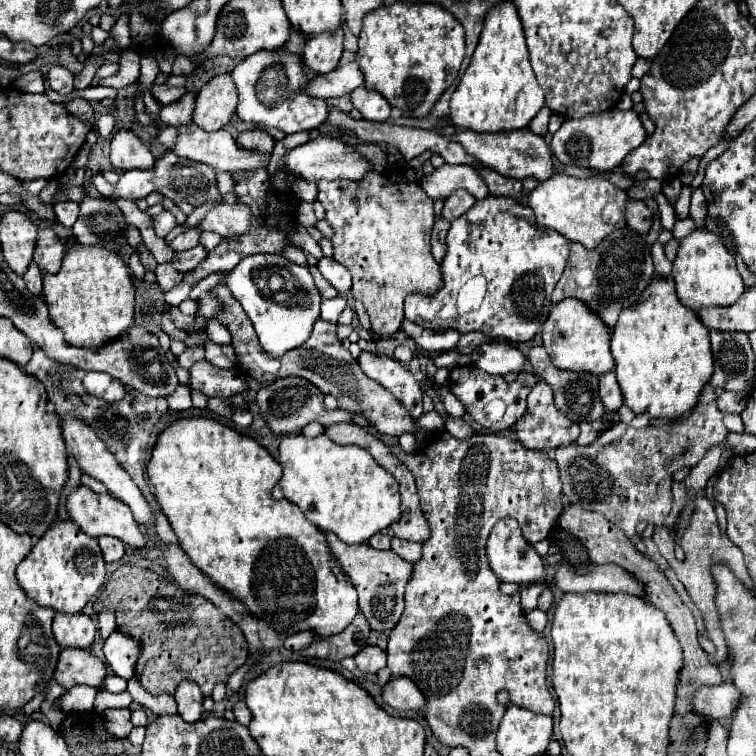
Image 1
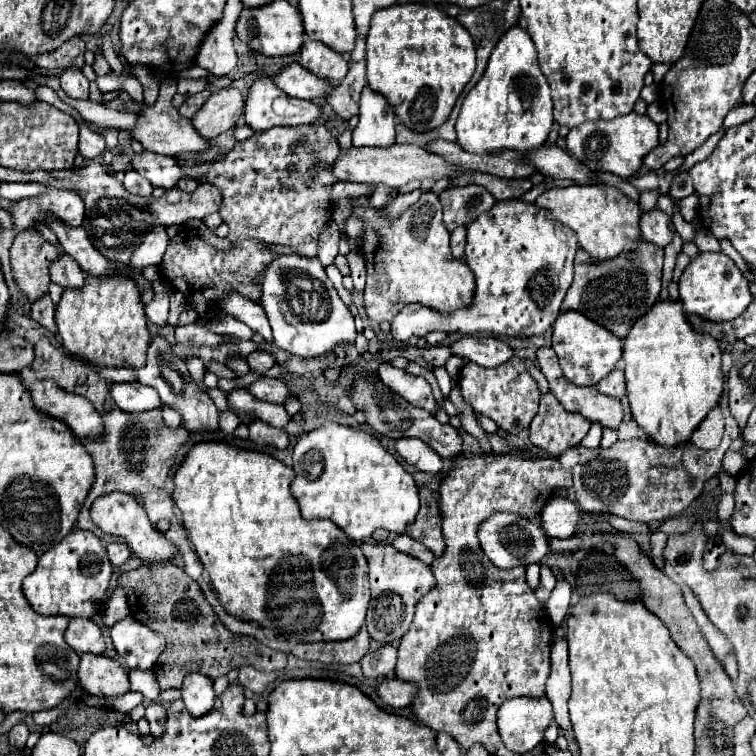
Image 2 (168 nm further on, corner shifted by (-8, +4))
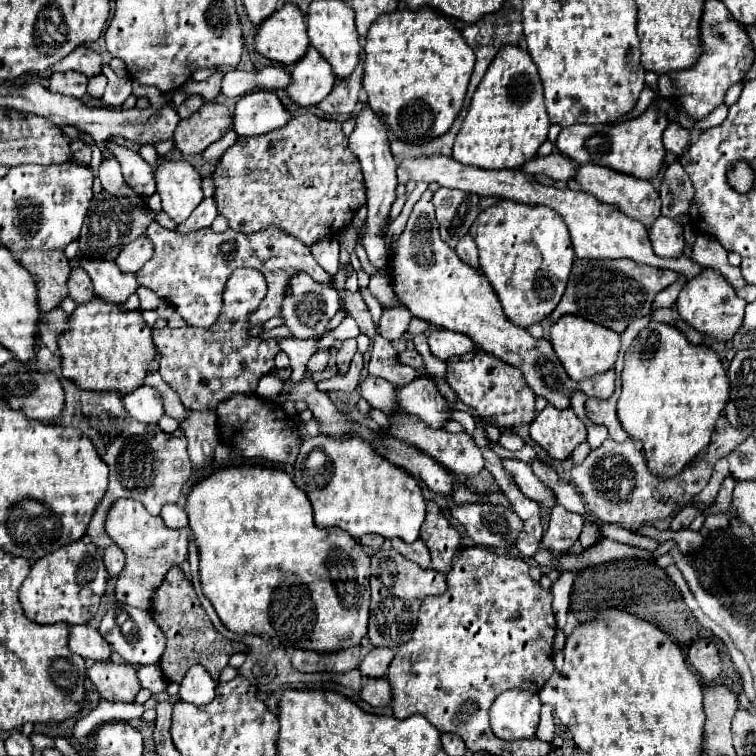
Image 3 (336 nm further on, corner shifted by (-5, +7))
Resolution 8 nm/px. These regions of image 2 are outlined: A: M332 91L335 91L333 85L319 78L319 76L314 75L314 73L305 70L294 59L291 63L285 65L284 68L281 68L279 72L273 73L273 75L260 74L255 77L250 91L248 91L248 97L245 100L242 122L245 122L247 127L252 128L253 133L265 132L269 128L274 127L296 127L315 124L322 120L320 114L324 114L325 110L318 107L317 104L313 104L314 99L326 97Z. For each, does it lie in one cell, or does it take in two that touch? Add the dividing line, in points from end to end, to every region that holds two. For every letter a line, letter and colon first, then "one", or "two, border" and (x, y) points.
A: two, border (271, 75), (272, 81), (285, 93), (292, 97), (312, 101)

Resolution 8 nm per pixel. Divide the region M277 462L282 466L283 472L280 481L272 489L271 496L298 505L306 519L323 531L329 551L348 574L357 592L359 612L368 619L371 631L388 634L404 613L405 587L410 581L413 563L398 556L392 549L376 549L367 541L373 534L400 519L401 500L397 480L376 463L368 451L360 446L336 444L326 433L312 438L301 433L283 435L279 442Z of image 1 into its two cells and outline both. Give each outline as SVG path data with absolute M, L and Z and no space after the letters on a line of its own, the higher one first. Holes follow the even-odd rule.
M293 433L283 435L279 442L277 462L283 472L271 496L298 505L306 519L320 531L332 532L342 542L367 542L373 534L400 519L397 480L360 446L336 444L326 433L312 438Z
M323 531L323 534L329 551L348 574L357 592L359 612L368 619L371 631L383 631L388 634L404 613L405 587L410 581L413 563L407 562L392 549L376 549L370 546L369 542L347 544L332 532Z

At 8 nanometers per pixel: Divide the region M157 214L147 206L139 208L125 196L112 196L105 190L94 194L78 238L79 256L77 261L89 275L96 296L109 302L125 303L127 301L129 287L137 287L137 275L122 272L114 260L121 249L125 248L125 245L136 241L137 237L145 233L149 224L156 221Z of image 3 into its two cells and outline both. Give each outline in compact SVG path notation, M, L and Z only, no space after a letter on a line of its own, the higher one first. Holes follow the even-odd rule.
M101 190L94 194L90 202L78 238L78 253L87 259L115 260L125 245L136 241L137 237L145 233L149 224L156 221L157 214L147 206L139 208L137 204L132 204L125 196L112 196L109 192Z
M79 254L77 261L89 275L96 296L105 301L125 303L129 297L129 287L137 287L137 275L122 272L114 260L87 259Z

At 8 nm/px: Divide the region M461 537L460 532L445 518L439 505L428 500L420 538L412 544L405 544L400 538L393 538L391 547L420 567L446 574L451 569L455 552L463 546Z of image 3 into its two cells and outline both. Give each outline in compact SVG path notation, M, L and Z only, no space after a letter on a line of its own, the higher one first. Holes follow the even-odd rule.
M426 501L426 519L420 529L420 539L429 548L431 569L446 574L451 569L455 552L462 548L460 532L445 518L435 501Z
M393 538L391 547L398 551L402 557L406 557L409 561L414 561L420 567L425 569L431 567L429 548L425 546L425 542L420 538L417 538L412 544L405 544L405 541L400 540L400 538Z

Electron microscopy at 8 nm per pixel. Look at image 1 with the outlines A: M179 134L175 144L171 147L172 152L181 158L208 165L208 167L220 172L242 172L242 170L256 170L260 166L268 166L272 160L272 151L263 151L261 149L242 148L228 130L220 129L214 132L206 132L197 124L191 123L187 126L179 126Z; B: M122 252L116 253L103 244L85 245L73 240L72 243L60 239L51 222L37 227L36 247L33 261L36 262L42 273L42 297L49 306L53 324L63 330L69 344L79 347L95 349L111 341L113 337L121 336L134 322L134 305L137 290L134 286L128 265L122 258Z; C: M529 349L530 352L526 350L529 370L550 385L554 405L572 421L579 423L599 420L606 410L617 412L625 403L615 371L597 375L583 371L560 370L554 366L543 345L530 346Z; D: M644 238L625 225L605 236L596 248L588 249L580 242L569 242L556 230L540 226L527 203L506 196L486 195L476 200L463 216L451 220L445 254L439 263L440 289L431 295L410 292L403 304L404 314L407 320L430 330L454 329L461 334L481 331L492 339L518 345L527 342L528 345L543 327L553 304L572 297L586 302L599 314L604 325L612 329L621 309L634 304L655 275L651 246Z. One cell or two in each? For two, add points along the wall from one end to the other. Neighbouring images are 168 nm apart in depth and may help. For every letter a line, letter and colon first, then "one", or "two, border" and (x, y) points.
A: one
B: two, border (66, 242), (59, 268), (55, 272), (44, 271), (42, 273)
C: two, border (599, 375), (598, 394), (605, 410)
D: two, border (571, 242), (563, 272), (551, 291), (550, 300), (553, 303)

